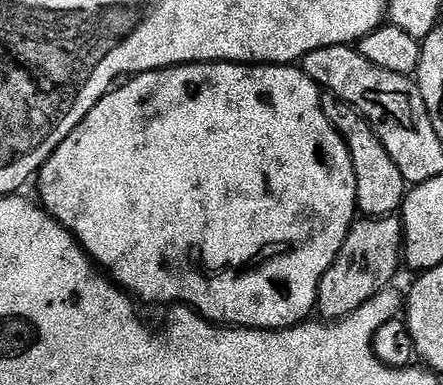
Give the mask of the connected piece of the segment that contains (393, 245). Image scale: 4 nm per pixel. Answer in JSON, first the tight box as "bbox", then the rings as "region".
{"bbox":[316,214,404,321],"region":[[[397,214],[362,217],[350,227],[348,237],[344,237],[344,245],[340,245],[340,253],[336,261],[324,273],[318,286],[318,302],[316,311],[323,320],[333,321],[348,317],[360,305],[364,305],[372,297],[391,286],[394,274],[404,263],[404,236],[402,221]]]}

